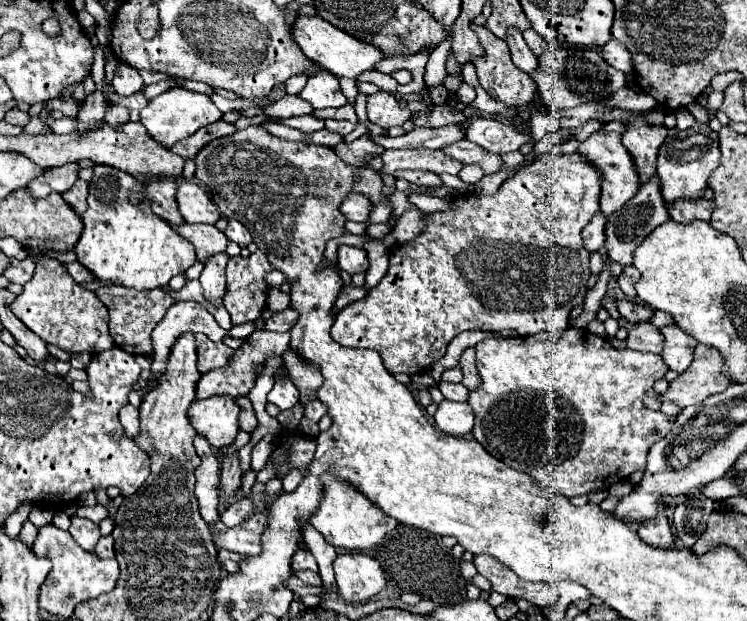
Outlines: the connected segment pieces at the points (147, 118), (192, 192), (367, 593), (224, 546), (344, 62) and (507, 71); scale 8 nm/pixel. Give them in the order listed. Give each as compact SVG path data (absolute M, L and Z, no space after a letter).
M170 88L166 92L162 92L160 96L152 98L148 102L148 106L140 112L140 122L146 126L148 134L154 140L158 140L164 148L170 148L172 144L194 134L198 128L208 126L220 118L222 118L222 112L216 108L216 104L210 100L210 96L190 92L184 88Z
M180 180L176 198L178 210L190 224L216 224L220 220L220 212L216 204L210 200L204 186Z
M352 552L334 560L338 596L350 604L360 604L376 596L386 586L386 574L372 556Z
M268 510L256 512L240 526L230 528L226 532L212 534L214 546L218 550L230 550L230 552L238 552L238 554L260 554L260 550L262 550L260 536L266 528L266 514L268 514Z
M312 16L312 18L298 18L298 22L294 24L294 38L298 42L298 46L302 48L302 52L316 62L318 66L322 66L324 70L332 72L338 78L358 78L360 74L374 70L376 64L386 58L386 54L380 48L374 48L372 44L358 40L354 36L350 36L348 32L342 32L340 28L332 26L330 22Z
M470 24L470 26L472 26L472 32L478 36L482 48L484 48L484 54L476 56L472 60L476 70L478 70L478 82L482 84L482 88L492 98L502 100L508 106L524 106L524 104L528 104L534 98L536 84L534 84L534 80L526 72L522 72L520 68L514 66L514 62L510 60L510 50L506 48L506 42L498 40L498 36L494 36L486 26L478 26L478 24Z

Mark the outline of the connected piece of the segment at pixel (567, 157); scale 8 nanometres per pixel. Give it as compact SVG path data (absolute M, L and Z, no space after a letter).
M546 154L538 160L534 160L532 164L524 166L522 170L518 170L512 178L508 178L500 190L492 196L462 196L458 200L454 200L454 206L446 212L434 212L428 214L426 218L426 230L412 242L406 242L400 248L394 248L390 254L390 268L386 272L386 276L380 280L380 284L376 288L372 288L366 298L348 304L346 308L342 308L336 314L334 326L332 326L332 338L342 344L342 346L354 346L354 348L372 348L382 356L384 368L390 374L402 372L402 374L416 374L416 372L424 372L426 368L430 368L434 362L438 362L440 358L444 358L446 346L450 344L450 340L464 332L464 330L492 330L492 332L500 332L500 330L516 330L520 336L530 336L530 334L538 334L538 332L556 332L556 330L564 330L568 328L568 318L570 312L584 304L586 292L588 292L588 278L590 278L590 252L586 252L580 232L582 228L590 222L590 218L594 216L594 212L598 212L598 198L600 198L600 176L596 172L596 168L592 164L588 164L582 156L578 154Z

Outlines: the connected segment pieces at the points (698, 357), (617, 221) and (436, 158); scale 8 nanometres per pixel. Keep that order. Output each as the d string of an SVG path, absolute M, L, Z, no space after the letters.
M698 342L694 348L694 362L670 384L662 398L686 408L704 402L712 394L724 392L728 384L730 380L722 376L722 354L716 348Z
M654 174L648 182L644 182L638 190L638 194L624 204L624 208L612 216L608 216L606 222L606 248L608 248L608 256L618 262L620 266L630 266L632 260L632 252L636 250L638 242L644 240L656 226L660 226L662 222L668 220L668 210L664 204L664 196L662 196L662 188L658 184L658 174Z
M386 150L382 154L382 172L394 176L398 170L424 170L434 174L458 174L462 162L446 156L442 150Z

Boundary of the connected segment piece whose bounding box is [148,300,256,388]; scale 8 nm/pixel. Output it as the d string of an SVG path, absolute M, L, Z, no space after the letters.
M186 300L186 302L174 302L168 310L166 310L166 316L160 320L160 324L154 328L152 332L152 342L154 342L154 354L152 354L152 374L154 374L154 380L148 382L148 388L154 388L156 382L158 382L158 376L164 372L166 368L166 360L168 360L168 352L172 348L172 344L176 342L176 338L184 332L204 332L212 342L222 342L224 336L232 336L232 338L238 338L238 340L244 340L250 336L250 332L254 332L254 322L246 322L242 326L236 326L236 330L222 330L214 316L198 302L194 300Z

